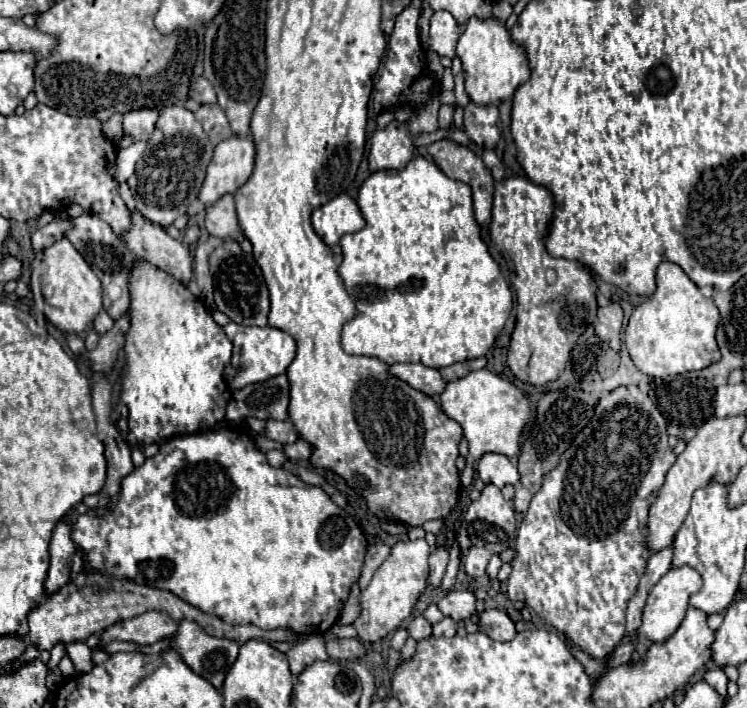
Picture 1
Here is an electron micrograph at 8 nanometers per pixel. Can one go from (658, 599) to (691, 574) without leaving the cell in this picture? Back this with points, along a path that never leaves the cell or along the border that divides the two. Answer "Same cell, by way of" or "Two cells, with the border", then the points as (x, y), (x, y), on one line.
Same cell, by way of (672, 587)

